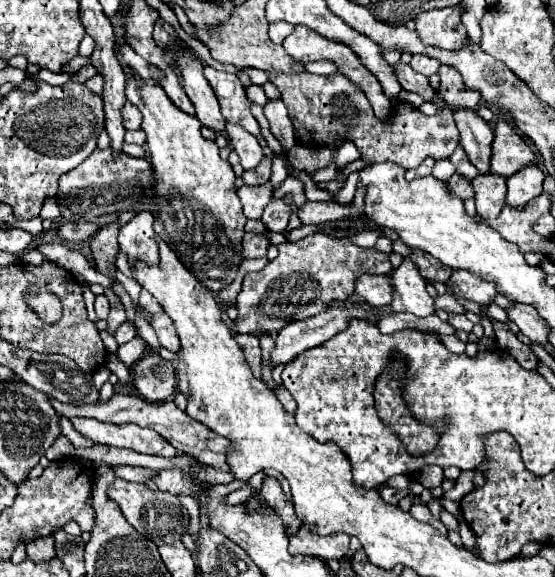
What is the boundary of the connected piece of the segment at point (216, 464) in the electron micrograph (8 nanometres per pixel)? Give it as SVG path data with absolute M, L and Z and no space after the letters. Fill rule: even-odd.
M114 394L110 400L106 402L94 402L94 404L88 404L88 406L72 406L72 404L64 404L64 402L58 402L56 398L50 398L50 404L54 406L54 410L60 414L60 416L68 416L68 418L74 418L74 416L86 416L86 418L96 418L100 422L110 422L110 424L126 424L126 422L134 422L138 426L148 426L152 430L156 430L160 436L168 438L168 442L178 448L180 452L186 452L186 454L192 454L196 460L212 466L212 468L220 468L220 470L230 470L230 464L226 462L226 456L228 452L232 452L232 442L228 442L228 438L222 438L218 434L214 434L208 426L200 424L198 420L190 418L184 410L180 410L172 400L170 402L162 402L162 404L152 404L152 402L146 402L144 398L138 398L138 396L126 396L126 394Z

